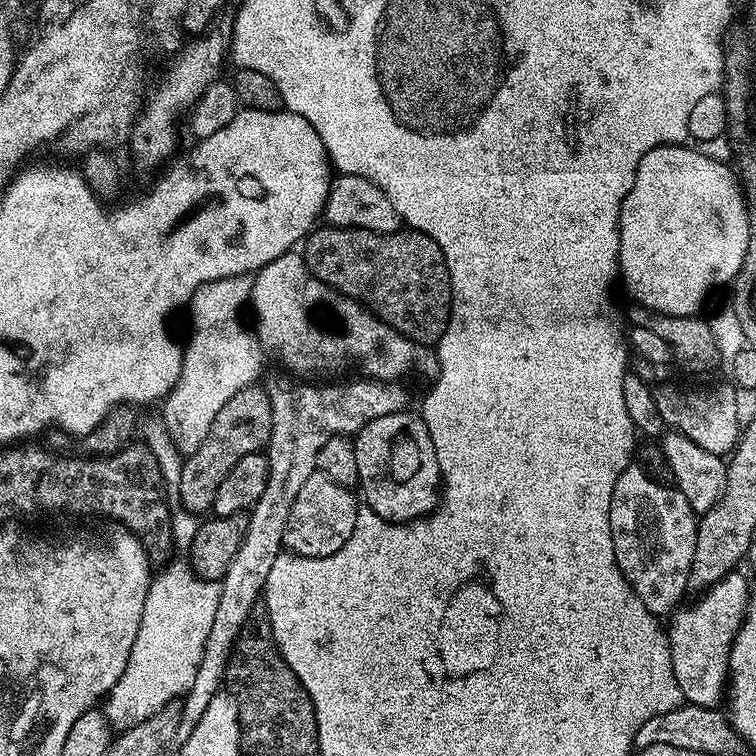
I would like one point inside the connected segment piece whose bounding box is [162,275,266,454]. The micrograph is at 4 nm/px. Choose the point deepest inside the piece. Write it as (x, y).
(221, 357)

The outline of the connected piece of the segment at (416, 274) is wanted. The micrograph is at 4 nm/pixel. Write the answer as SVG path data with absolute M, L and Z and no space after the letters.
M320 226L303 241L302 255L314 278L363 304L416 344L432 346L442 338L452 309L452 283L438 242L426 233L377 234L365 228Z

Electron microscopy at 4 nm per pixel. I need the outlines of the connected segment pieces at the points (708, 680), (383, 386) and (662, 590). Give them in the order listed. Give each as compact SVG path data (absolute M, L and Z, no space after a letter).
M743 571L727 572L717 584L703 593L693 608L680 606L671 613L666 631L668 634L668 658L674 666L674 678L685 701L710 708L726 696L728 682L728 659L736 631L744 624L748 609L748 580Z
M356 378L353 384L295 384L292 380L272 380L266 384L272 403L272 433L266 449L270 474L266 490L262 490L262 498L258 498L256 505L250 509L248 529L242 538L242 546L238 546L238 554L234 554L224 579L219 581L220 597L218 610L214 614L214 626L210 626L200 665L196 667L191 684L187 685L179 709L177 741L183 742L190 737L211 700L221 691L234 642L252 615L252 608L261 599L266 578L270 578L270 569L282 554L290 506L294 506L294 498L298 498L298 490L302 490L306 478L317 471L318 450L322 450L330 438L351 437L360 432L366 422L382 414L405 411L409 404L404 386L400 382L367 378Z
M639 466L622 470L614 482L614 498L610 498L614 558L634 594L642 598L642 606L655 616L667 617L683 601L684 591L689 591L697 523L698 514L686 502L686 494L659 484Z

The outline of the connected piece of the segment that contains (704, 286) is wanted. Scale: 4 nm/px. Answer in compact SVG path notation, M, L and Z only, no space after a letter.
M661 144L659 148L650 150L638 162L638 170L634 182L629 184L628 193L622 202L620 211L620 270L619 279L624 280L624 288L633 296L635 303L641 308L649 308L652 312L660 312L664 316L694 316L700 307L708 300L708 295L715 288L731 285L735 276L742 268L746 258L746 250L750 246L750 222L748 221L748 206L744 198L744 190L737 173L732 172L720 160L699 152L696 148L688 148L684 144Z

